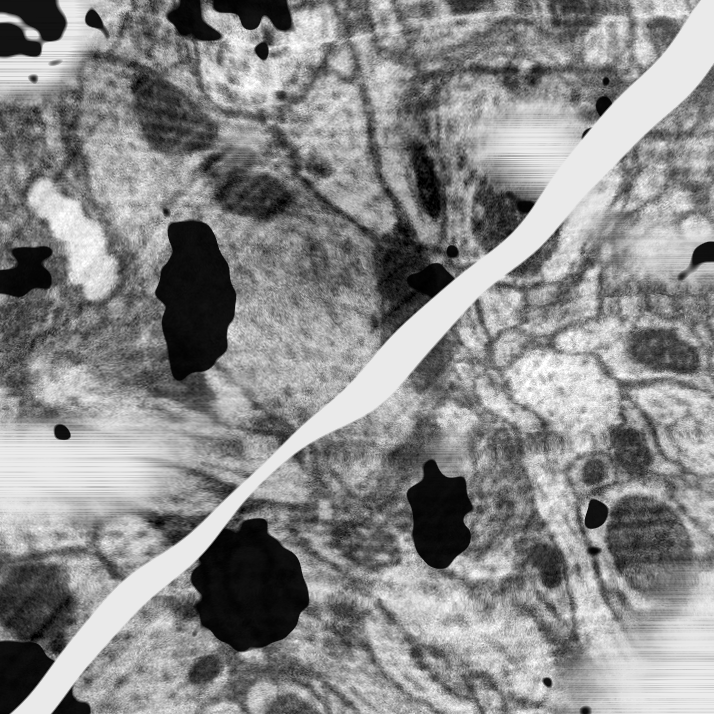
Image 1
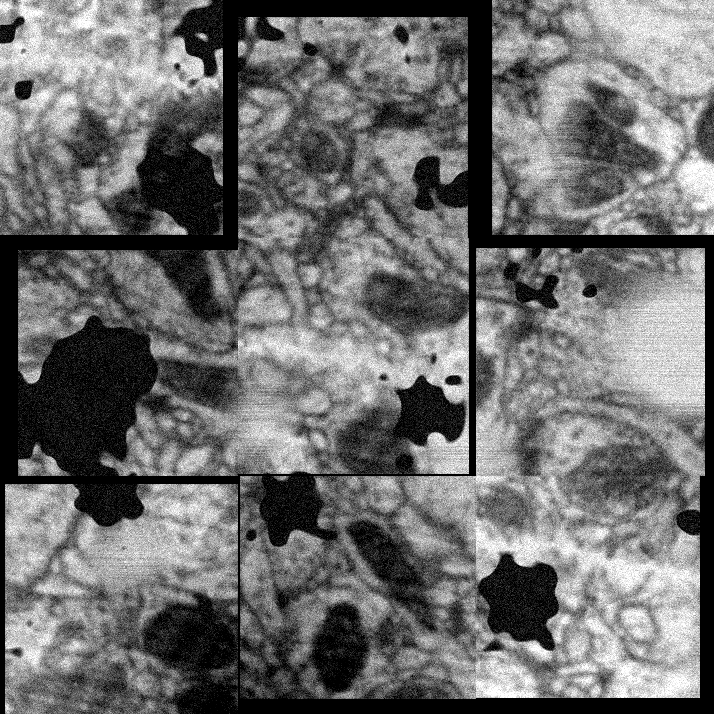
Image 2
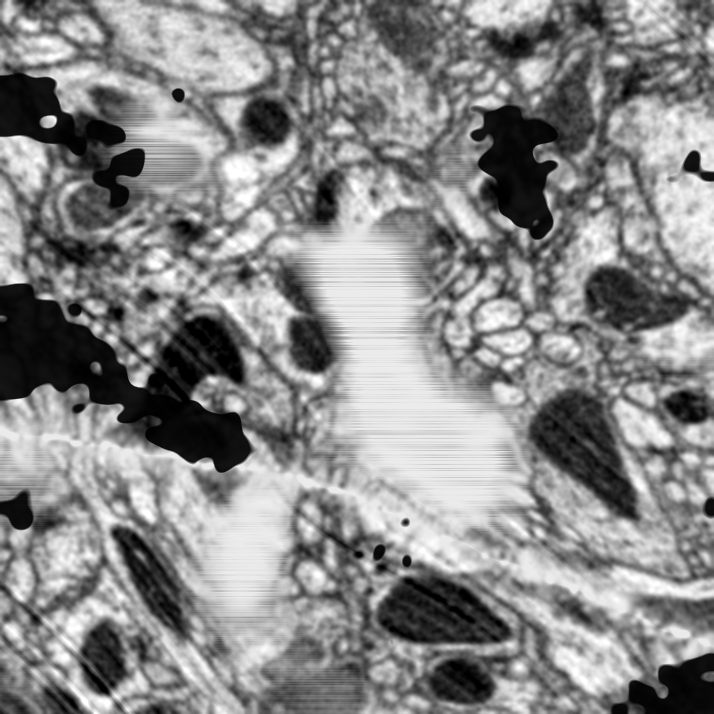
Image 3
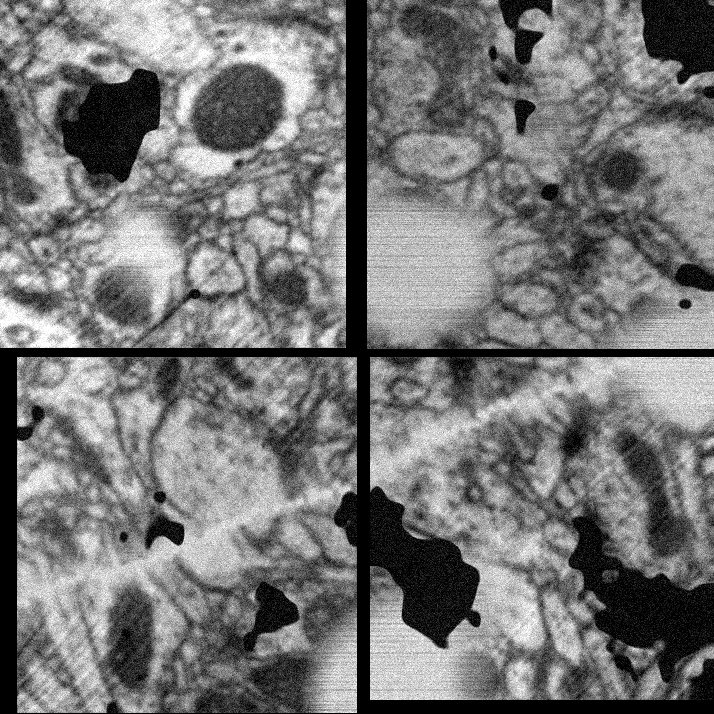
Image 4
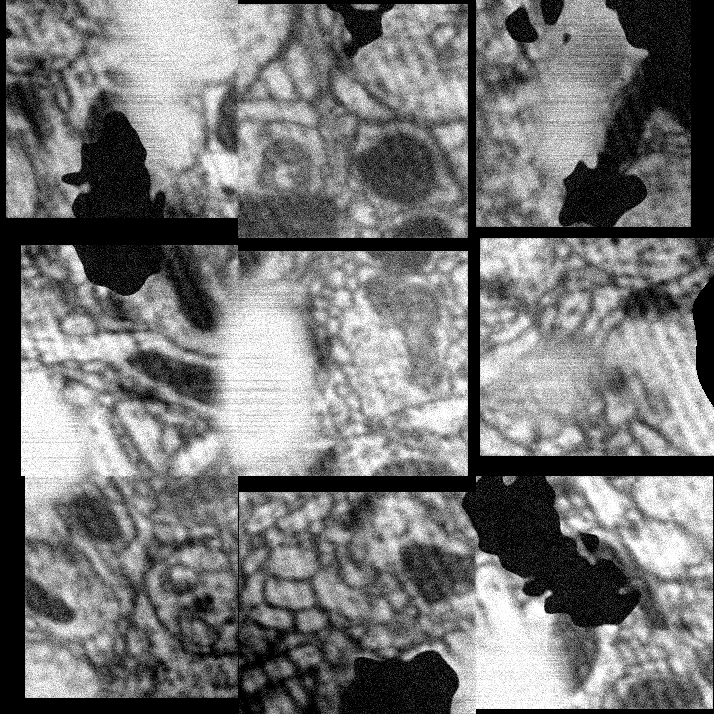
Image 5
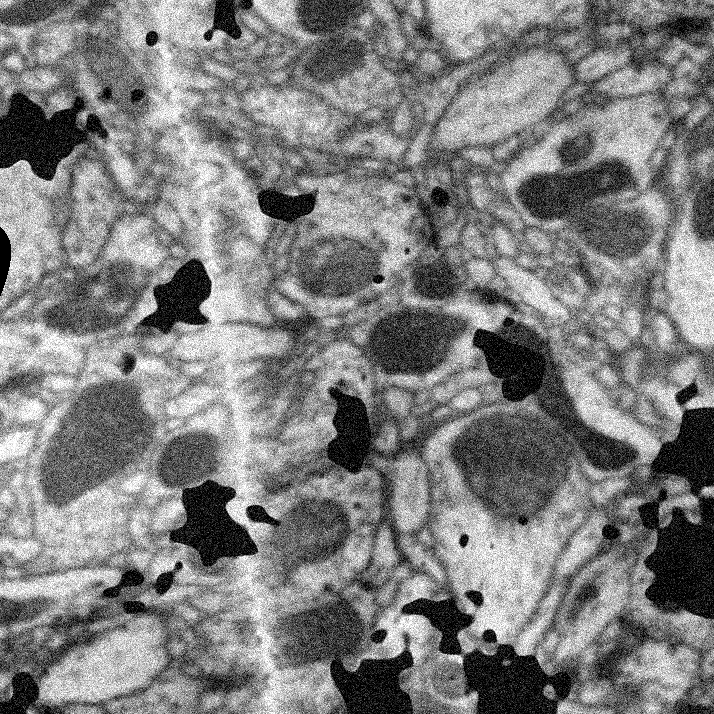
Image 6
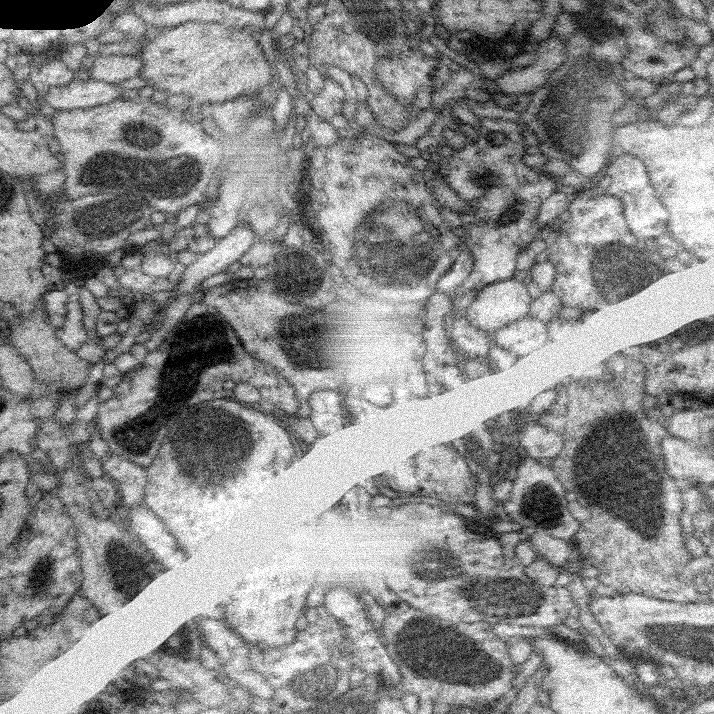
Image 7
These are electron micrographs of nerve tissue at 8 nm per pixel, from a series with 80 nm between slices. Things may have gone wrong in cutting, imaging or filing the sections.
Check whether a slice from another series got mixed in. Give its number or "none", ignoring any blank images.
1

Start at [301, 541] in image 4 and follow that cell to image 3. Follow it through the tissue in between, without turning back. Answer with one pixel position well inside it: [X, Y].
[316, 581]

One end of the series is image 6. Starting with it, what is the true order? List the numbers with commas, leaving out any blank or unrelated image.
6, 7, 3, 2, 5, 4

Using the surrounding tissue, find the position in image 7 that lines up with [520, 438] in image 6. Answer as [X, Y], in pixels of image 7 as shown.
[205, 428]

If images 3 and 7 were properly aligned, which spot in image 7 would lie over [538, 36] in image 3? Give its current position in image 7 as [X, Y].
[518, 51]

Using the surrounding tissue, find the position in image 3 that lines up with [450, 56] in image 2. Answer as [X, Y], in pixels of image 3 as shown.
[702, 4]

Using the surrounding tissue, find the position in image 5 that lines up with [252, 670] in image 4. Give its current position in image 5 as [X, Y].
[698, 654]

